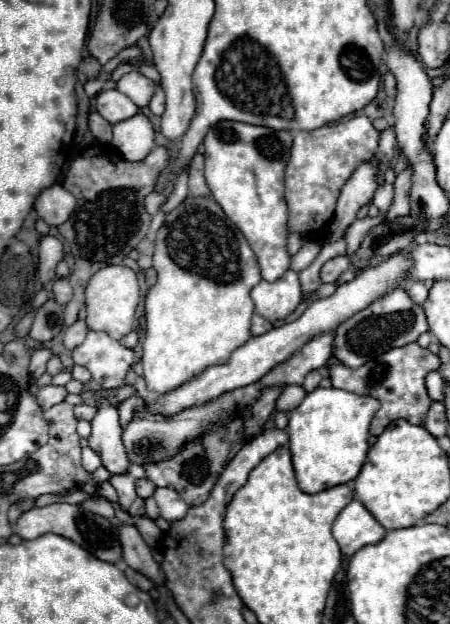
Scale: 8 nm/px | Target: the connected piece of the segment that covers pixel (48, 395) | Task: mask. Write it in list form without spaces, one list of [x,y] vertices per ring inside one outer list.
[[[49,384],[49,386],[41,386],[41,388],[37,390],[35,400],[37,400],[37,404],[41,406],[41,410],[47,410],[47,408],[63,402],[65,396],[67,396],[67,392],[65,392],[63,386],[51,386],[51,384]]]

